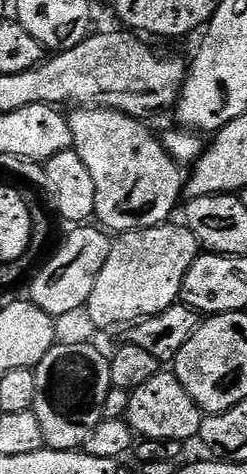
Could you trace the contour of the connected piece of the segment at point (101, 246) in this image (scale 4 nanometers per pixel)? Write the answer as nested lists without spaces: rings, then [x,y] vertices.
[[[92,226],[73,227],[72,233],[61,242],[60,249],[48,261],[45,259],[39,265],[40,273],[38,268],[35,275],[31,277],[32,303],[54,318],[68,316],[79,308],[81,311],[87,305],[90,294],[94,291],[94,282],[98,282],[98,274],[102,274],[102,266],[106,266],[106,258],[110,258],[113,237],[103,227],[88,227]]]

